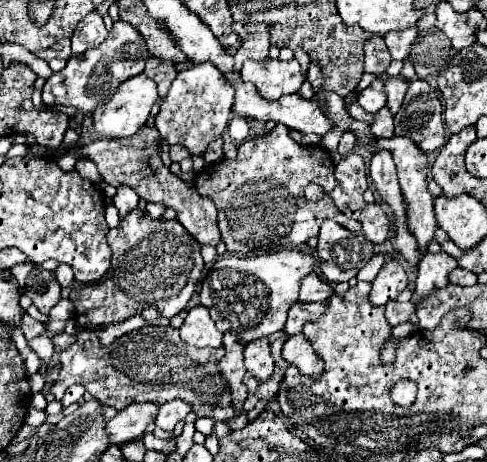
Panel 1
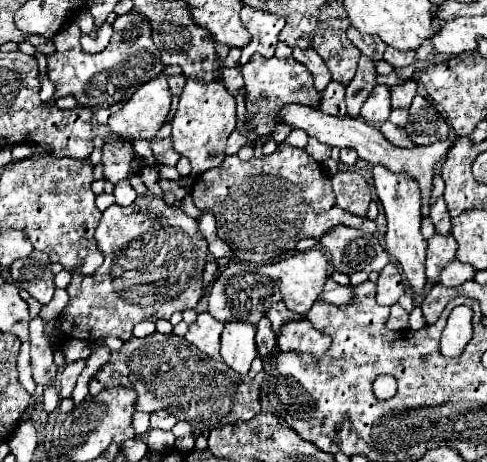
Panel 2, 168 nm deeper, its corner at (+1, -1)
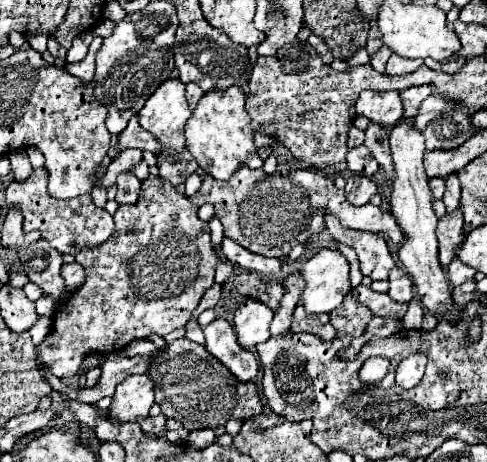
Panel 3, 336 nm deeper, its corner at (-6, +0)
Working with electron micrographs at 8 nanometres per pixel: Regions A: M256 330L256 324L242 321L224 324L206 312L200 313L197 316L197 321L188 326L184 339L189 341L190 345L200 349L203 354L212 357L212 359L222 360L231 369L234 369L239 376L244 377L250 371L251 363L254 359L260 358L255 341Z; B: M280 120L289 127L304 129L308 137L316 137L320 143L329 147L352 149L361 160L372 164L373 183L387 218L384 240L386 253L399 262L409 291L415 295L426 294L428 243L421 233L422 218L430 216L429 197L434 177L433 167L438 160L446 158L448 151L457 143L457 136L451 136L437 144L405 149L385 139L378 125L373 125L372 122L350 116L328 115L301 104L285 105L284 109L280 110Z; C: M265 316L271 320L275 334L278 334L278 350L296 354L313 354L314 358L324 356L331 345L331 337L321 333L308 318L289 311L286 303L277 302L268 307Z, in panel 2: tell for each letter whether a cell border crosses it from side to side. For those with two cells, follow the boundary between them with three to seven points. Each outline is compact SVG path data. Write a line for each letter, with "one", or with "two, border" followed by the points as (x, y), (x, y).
A: two, border (224, 324), (219, 339), (219, 351), (222, 359)
B: two, border (372, 166), (379, 163), (395, 173), (410, 175), (420, 190), (420, 211), (423, 216)
C: two, border (302, 317), (286, 321), (280, 327), (278, 333)

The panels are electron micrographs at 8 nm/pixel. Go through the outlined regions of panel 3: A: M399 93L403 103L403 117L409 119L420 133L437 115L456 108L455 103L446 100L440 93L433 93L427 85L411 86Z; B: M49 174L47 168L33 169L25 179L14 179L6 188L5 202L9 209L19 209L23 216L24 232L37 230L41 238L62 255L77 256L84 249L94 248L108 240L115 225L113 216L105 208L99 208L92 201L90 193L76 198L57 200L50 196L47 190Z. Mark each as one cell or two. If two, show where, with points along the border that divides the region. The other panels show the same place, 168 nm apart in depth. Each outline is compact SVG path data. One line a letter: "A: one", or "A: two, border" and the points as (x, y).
A: two, border (432, 94), (428, 95), (419, 104), (418, 110), (410, 120)
B: one

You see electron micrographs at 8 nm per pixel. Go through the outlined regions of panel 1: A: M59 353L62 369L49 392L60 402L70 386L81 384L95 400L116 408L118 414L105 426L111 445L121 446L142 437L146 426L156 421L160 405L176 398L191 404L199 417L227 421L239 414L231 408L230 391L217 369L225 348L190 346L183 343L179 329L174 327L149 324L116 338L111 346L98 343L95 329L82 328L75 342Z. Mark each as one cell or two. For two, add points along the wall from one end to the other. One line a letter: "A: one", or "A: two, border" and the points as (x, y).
A: two, border (160, 404), (154, 401), (132, 402), (118, 411)

